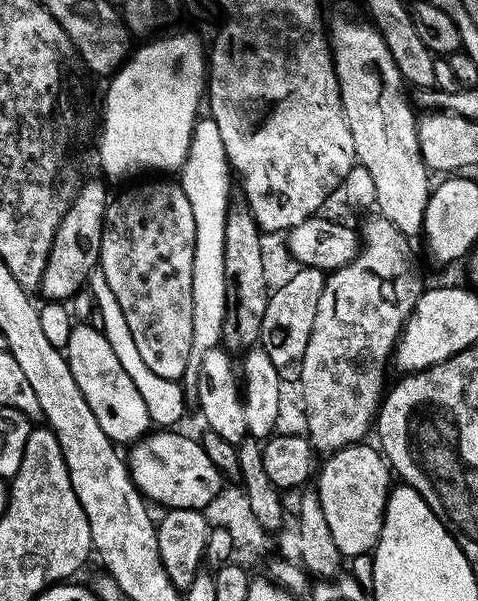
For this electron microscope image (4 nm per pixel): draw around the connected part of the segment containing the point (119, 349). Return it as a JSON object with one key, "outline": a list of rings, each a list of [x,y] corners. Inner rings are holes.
{"outline":[[[100,268],[95,269],[91,273],[88,281],[88,290],[91,290],[96,300],[96,303],[94,303],[95,307],[102,316],[102,332],[112,345],[116,358],[120,360],[120,364],[123,365],[125,372],[127,372],[134,385],[136,385],[137,392],[143,397],[145,408],[148,409],[151,421],[160,428],[175,427],[175,423],[184,412],[184,394],[180,388],[181,385],[178,382],[166,381],[163,377],[155,376],[147,364],[142,361],[140,352],[137,351],[136,344],[133,343],[132,334],[128,329],[128,324],[126,319],[124,319],[120,304],[117,303],[116,296],[112,293],[112,288],[108,287],[108,282]]]}

